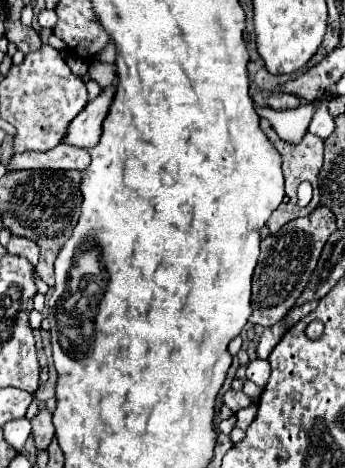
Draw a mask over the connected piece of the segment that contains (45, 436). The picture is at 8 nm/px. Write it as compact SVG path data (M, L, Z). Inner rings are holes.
M42 409L42 413L38 413L38 417L34 417L34 421L32 421L32 439L34 439L36 449L40 449L40 451L46 451L54 437L54 425L52 425L50 417L52 417L52 413Z

